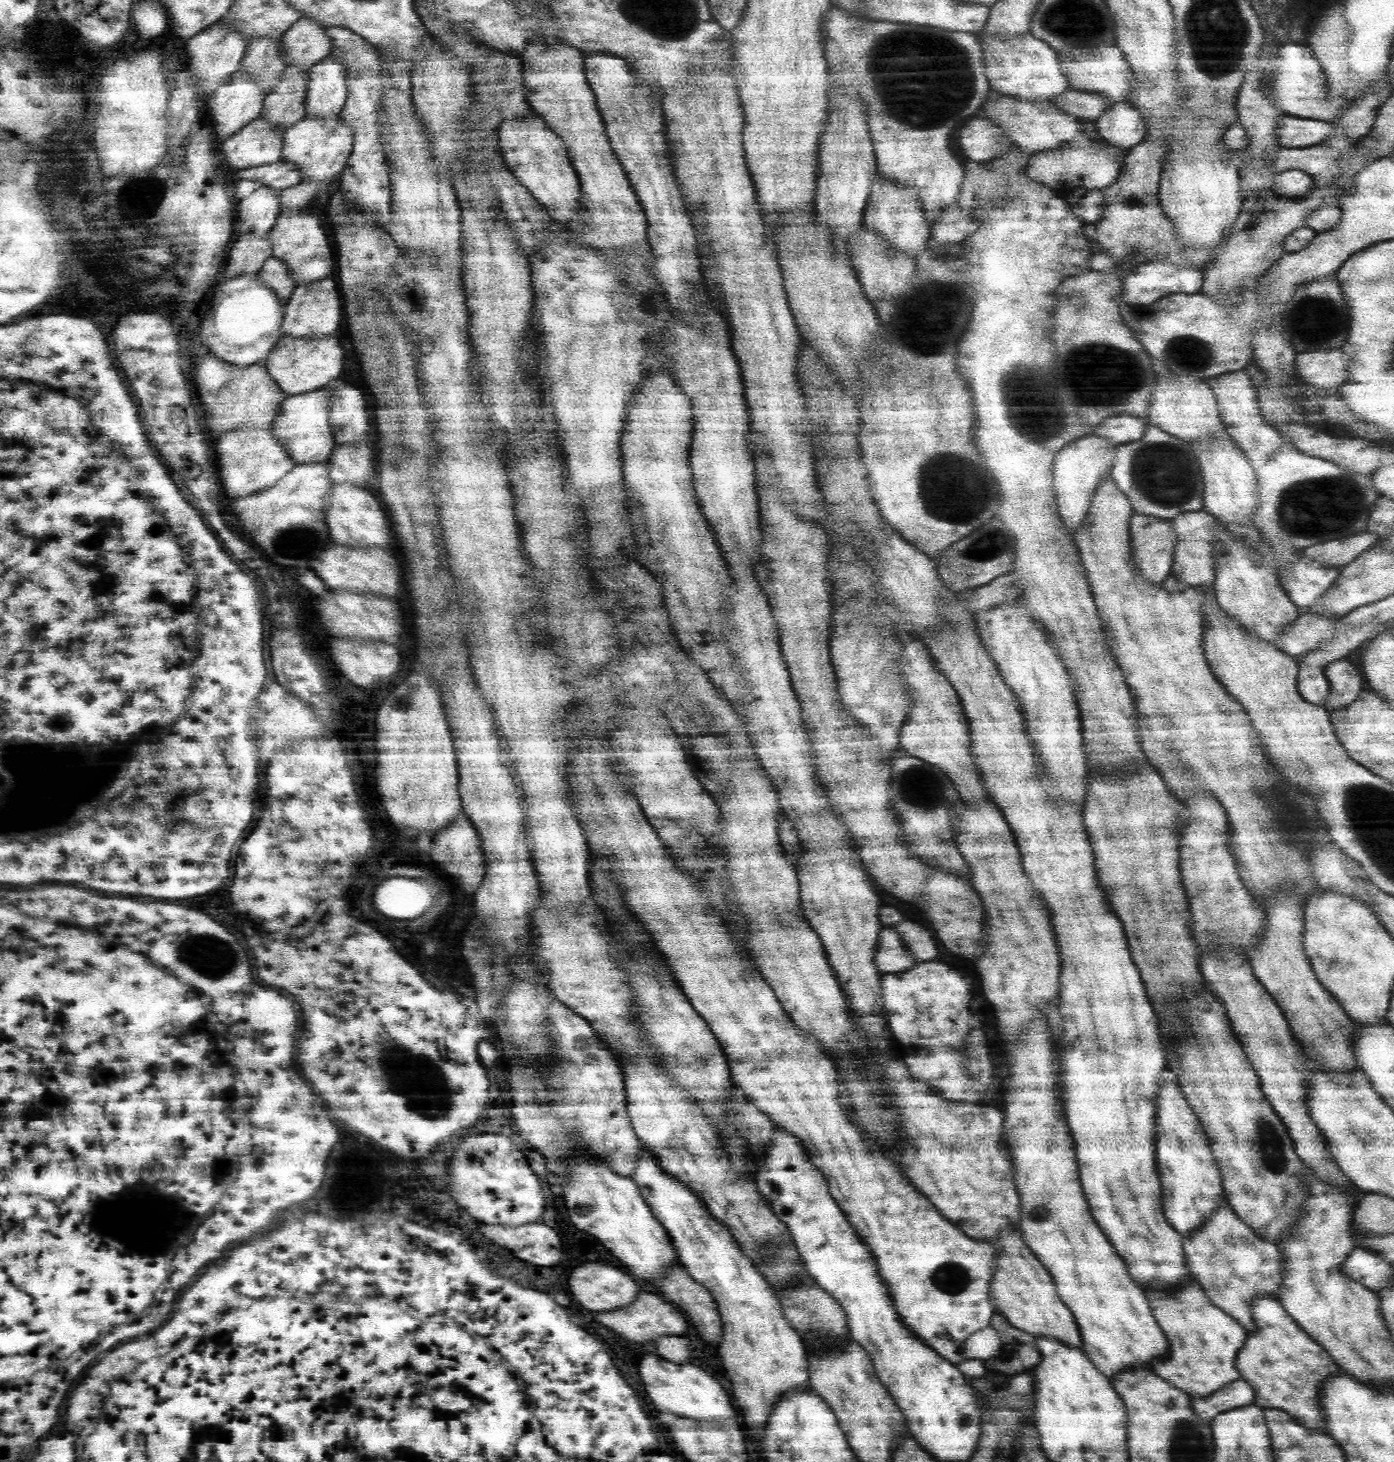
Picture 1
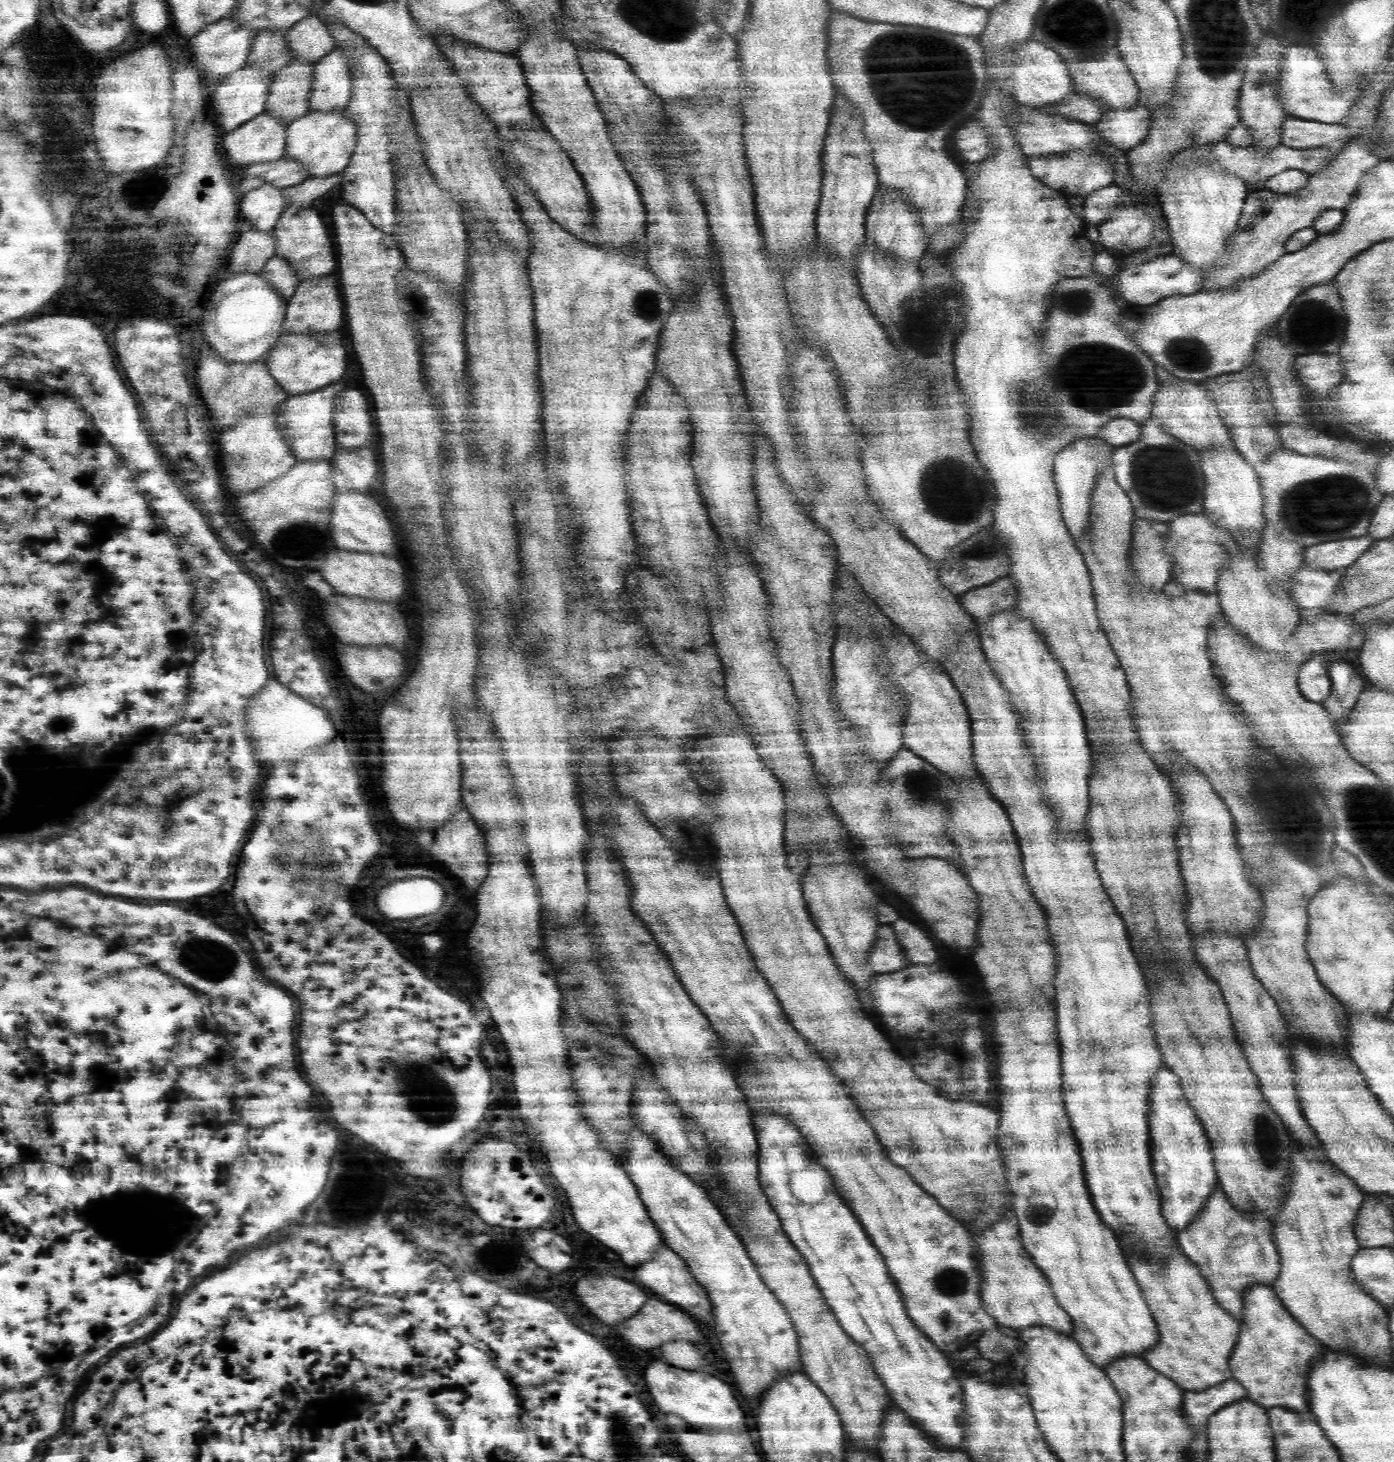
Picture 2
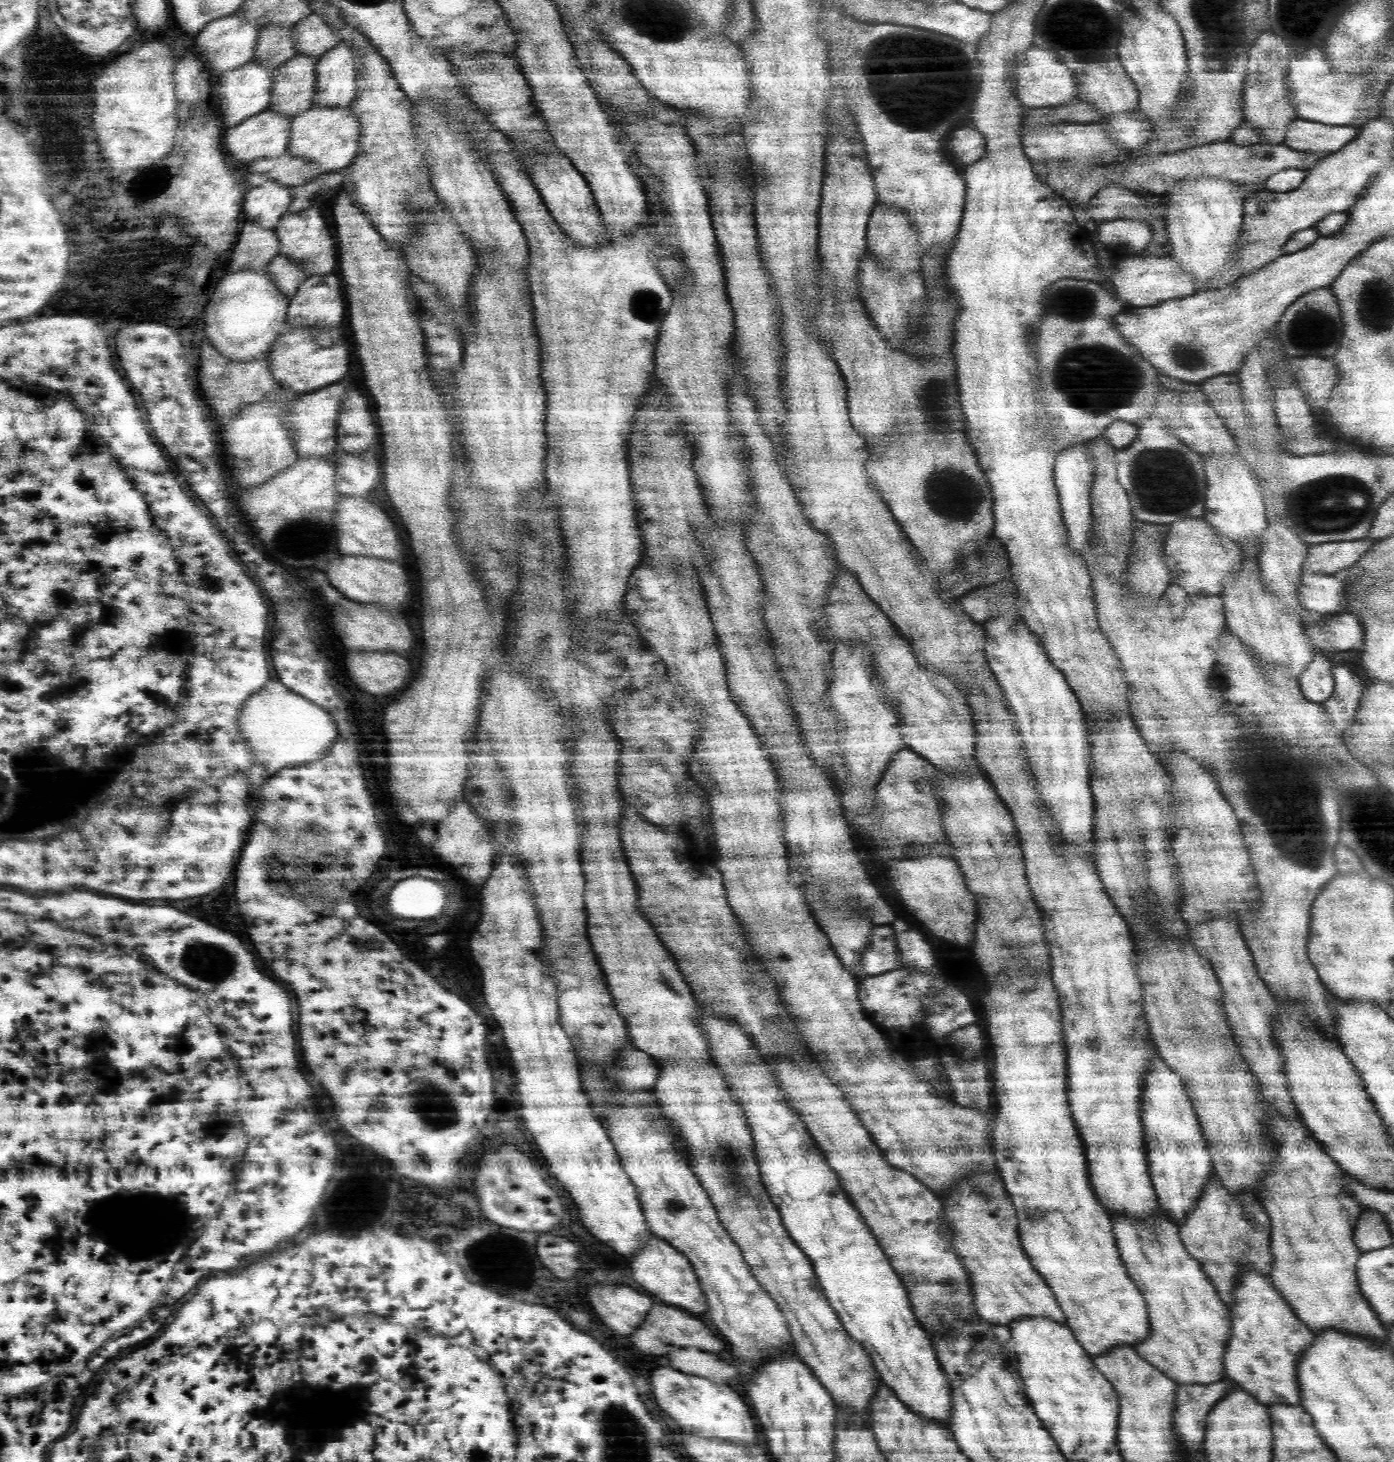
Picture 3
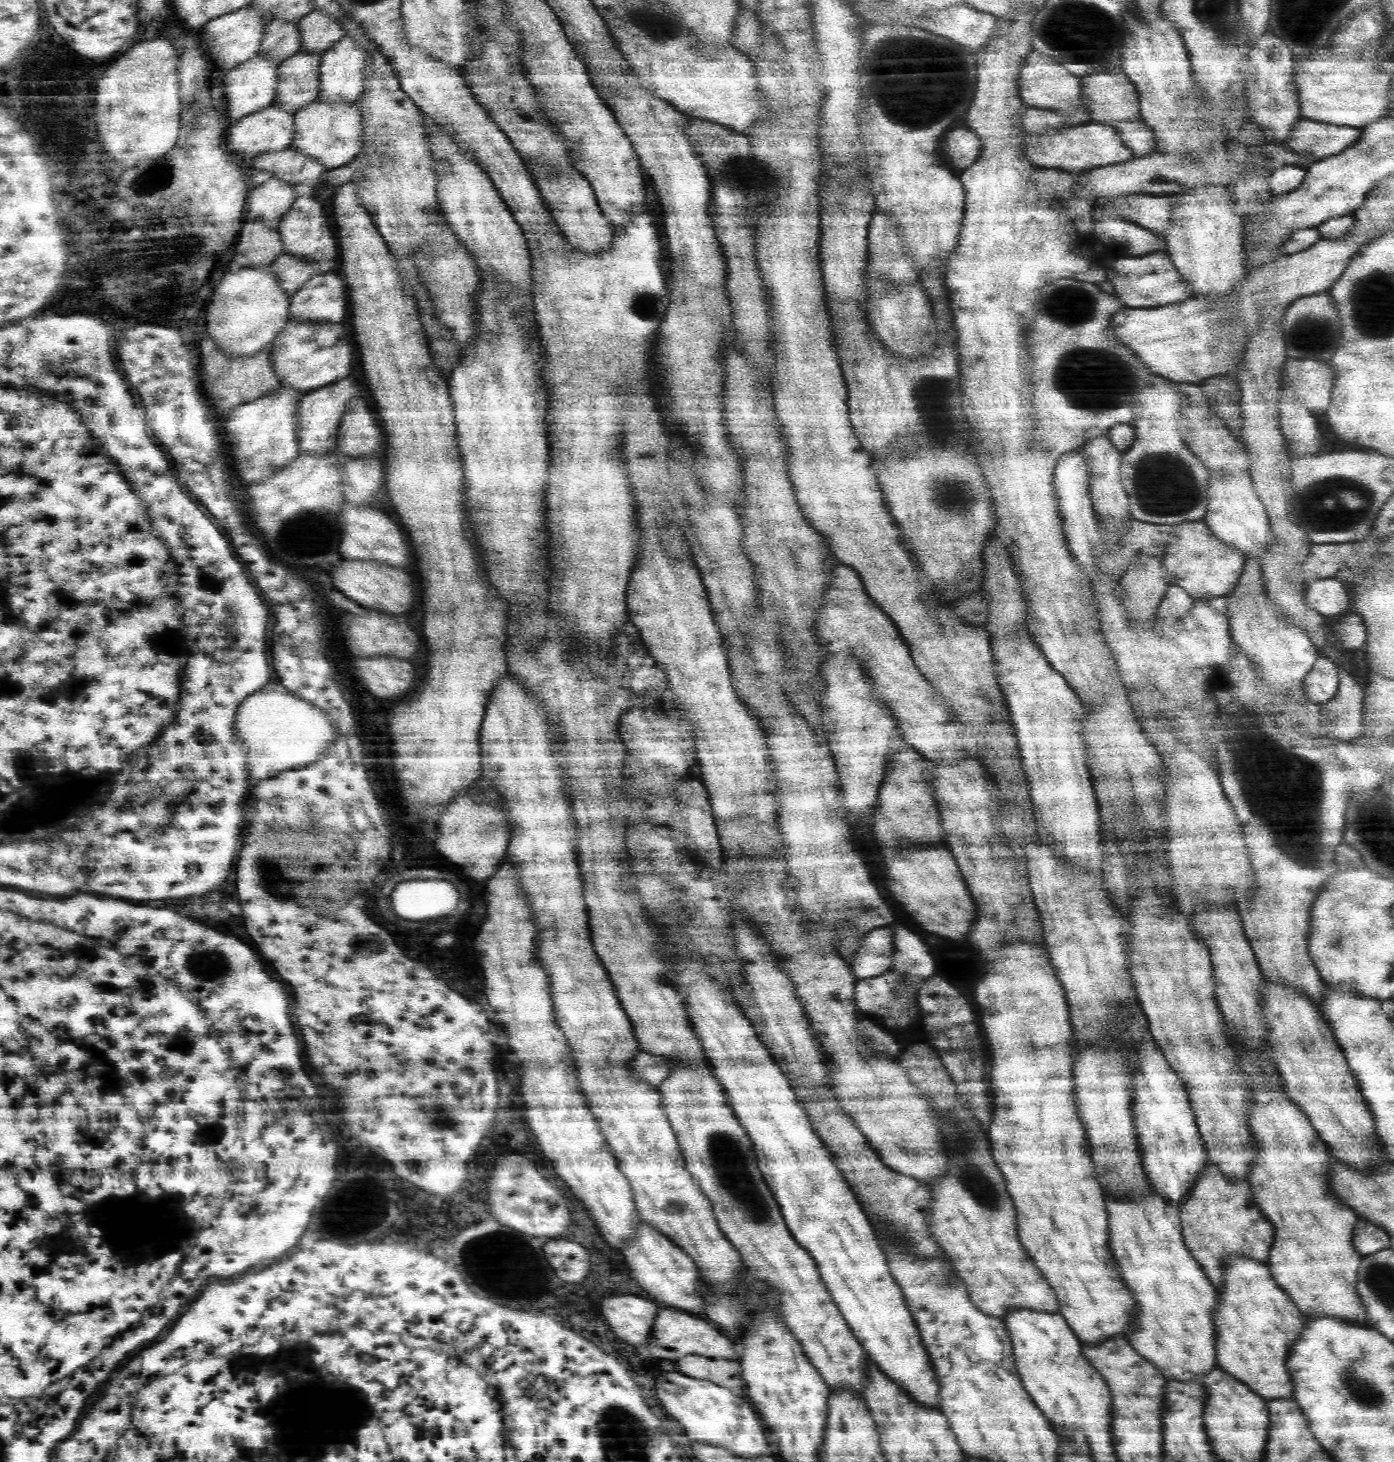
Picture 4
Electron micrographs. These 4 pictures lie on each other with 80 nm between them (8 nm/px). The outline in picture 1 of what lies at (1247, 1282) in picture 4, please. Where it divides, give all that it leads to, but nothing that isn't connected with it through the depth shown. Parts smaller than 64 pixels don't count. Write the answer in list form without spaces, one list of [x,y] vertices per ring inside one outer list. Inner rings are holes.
[[[1276,1297],[1258,1298],[1258,1302],[1254,1302],[1253,1322],[1257,1323],[1257,1332],[1246,1337],[1237,1354],[1236,1366],[1238,1373],[1242,1374],[1241,1380],[1250,1383],[1255,1390],[1255,1404],[1263,1409],[1282,1409],[1298,1424],[1328,1434],[1321,1390],[1329,1378],[1342,1374],[1342,1369],[1326,1349],[1286,1313]]]

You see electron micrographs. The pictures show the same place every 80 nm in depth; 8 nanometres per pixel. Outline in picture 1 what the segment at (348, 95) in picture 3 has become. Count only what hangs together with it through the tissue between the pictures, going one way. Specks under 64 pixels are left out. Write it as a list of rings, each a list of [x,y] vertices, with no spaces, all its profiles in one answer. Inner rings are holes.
[[[334,58],[318,62],[318,66],[310,70],[304,102],[306,117],[338,118],[346,98],[348,98],[346,72],[342,70],[342,64]]]

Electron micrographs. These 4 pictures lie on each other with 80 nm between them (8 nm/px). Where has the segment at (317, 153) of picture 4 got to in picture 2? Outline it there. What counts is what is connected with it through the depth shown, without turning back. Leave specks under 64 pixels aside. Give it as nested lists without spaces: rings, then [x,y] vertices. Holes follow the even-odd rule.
[[[310,110],[287,125],[285,156],[302,164],[311,178],[342,172],[348,164],[356,143],[357,130],[343,113],[316,113]]]

